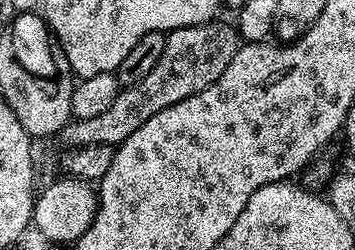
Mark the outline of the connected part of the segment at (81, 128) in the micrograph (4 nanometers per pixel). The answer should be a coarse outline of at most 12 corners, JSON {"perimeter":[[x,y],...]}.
{"perimeter":[[239,28],[166,35],[160,61],[100,117],[60,132],[71,147],[117,145],[192,97],[236,57]]}

